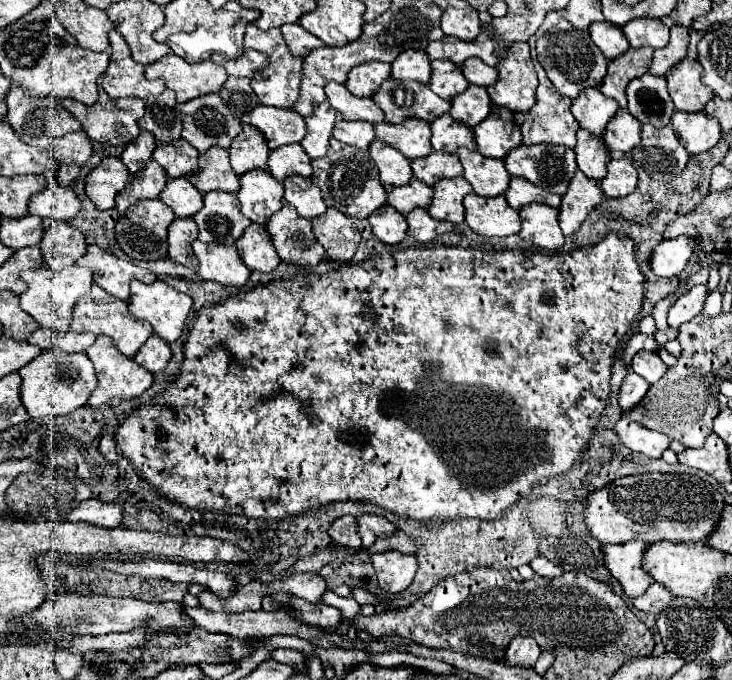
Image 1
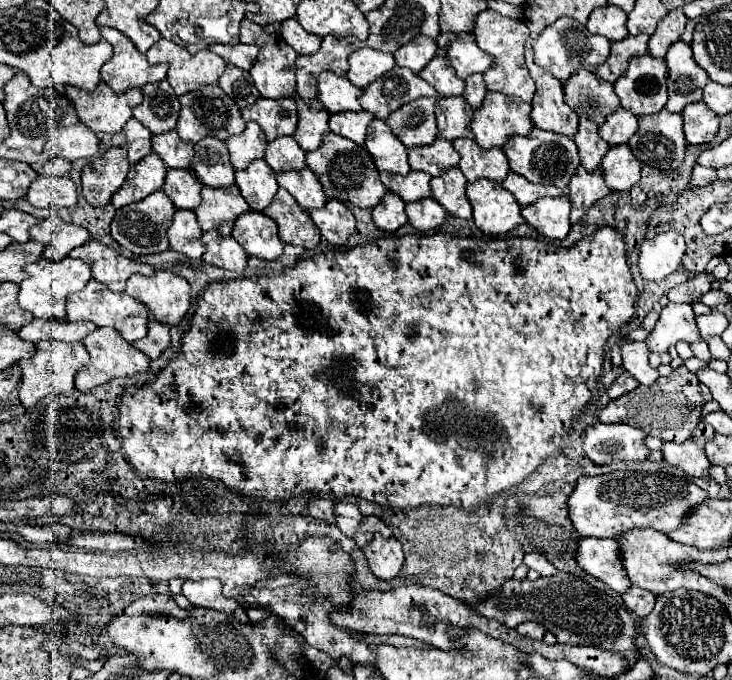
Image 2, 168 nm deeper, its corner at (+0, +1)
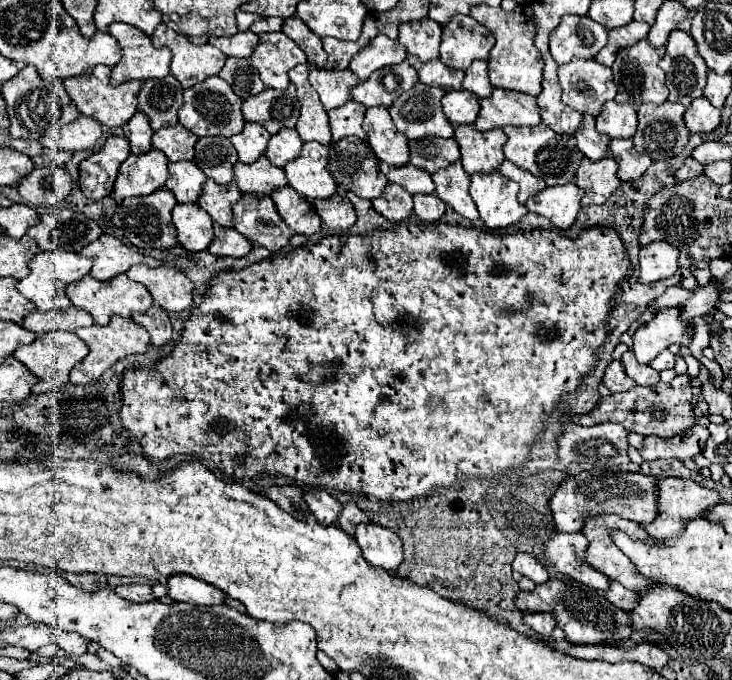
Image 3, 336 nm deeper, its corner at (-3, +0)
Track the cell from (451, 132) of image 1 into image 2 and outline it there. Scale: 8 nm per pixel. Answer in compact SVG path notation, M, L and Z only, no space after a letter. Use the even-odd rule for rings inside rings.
M441 97L435 107L435 117L439 125L437 139L473 139L473 109L467 105L467 101L463 101L463 97Z

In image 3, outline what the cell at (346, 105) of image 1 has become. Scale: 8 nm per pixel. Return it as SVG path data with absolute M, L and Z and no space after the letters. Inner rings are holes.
M310 70L310 84L320 94L320 102L326 110L338 108L350 100L350 86L358 84L360 78L350 70Z

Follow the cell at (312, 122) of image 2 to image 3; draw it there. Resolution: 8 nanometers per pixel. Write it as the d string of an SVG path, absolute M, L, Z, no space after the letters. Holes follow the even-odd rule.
M298 64L288 72L290 80L296 84L298 92L298 102L300 102L300 116L296 130L302 138L302 142L320 142L320 144L330 144L332 134L328 128L328 114L322 108L316 90L308 82L308 64Z

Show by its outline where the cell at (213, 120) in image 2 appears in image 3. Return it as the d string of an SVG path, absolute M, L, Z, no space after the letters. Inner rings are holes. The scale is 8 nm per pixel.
M210 76L204 82L186 88L184 90L184 104L178 110L180 124L194 132L196 136L234 136L240 134L244 128L244 118L240 110L242 100L234 94L234 90L220 78L220 76Z

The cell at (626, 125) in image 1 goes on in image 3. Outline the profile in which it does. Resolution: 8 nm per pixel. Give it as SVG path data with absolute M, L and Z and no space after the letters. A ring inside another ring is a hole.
M614 100L606 102L596 116L596 130L608 134L610 138L632 138L636 124L636 108L630 104L618 104Z

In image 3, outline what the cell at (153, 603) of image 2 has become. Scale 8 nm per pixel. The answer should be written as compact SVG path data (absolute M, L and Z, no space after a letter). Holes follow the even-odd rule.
M128 584L128 586L116 586L112 588L112 592L116 592L120 598L130 600L130 602L150 602L154 600L150 594L150 586L146 584Z

